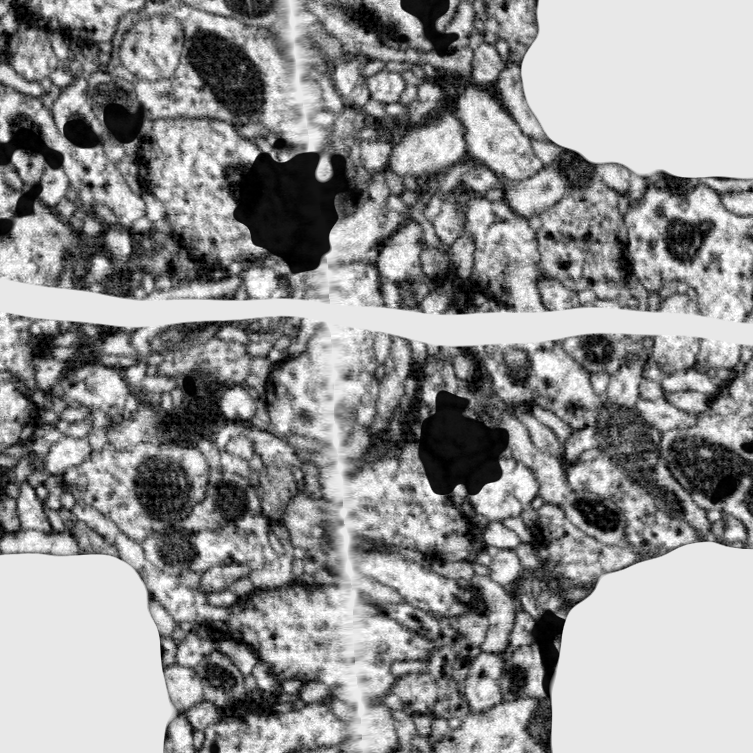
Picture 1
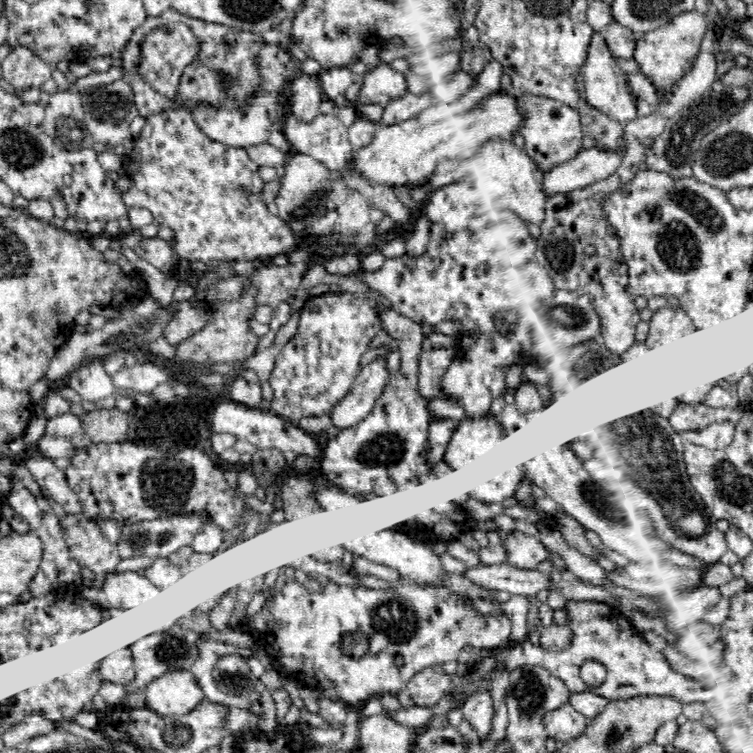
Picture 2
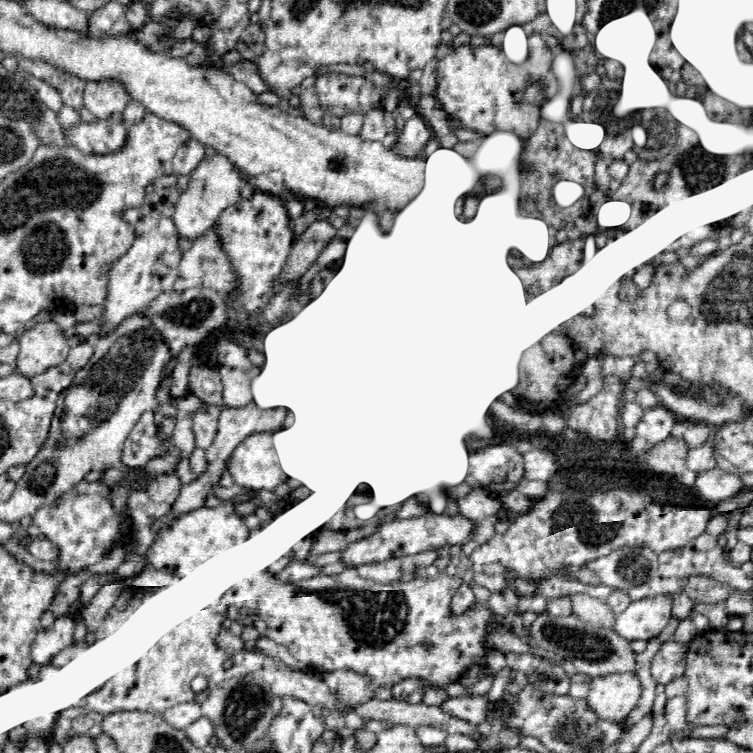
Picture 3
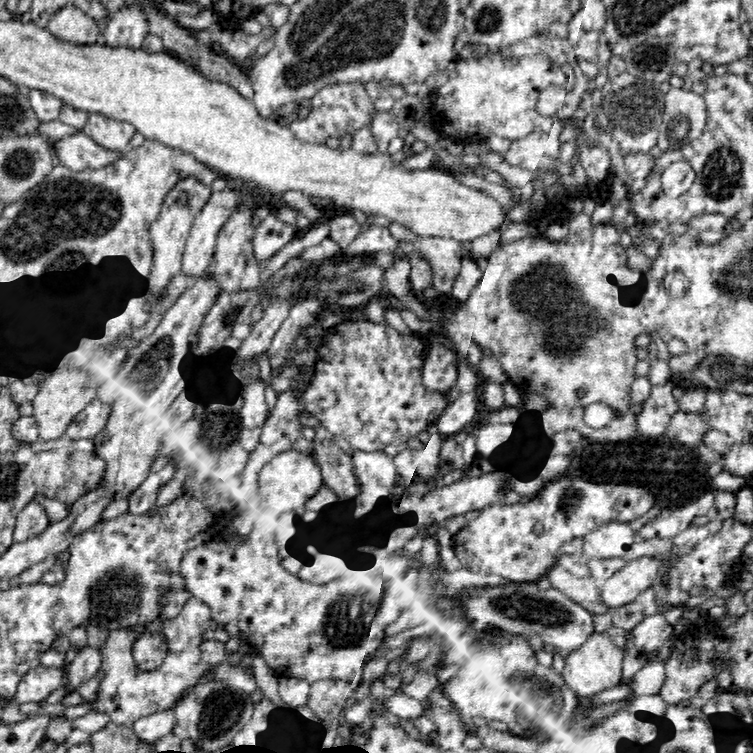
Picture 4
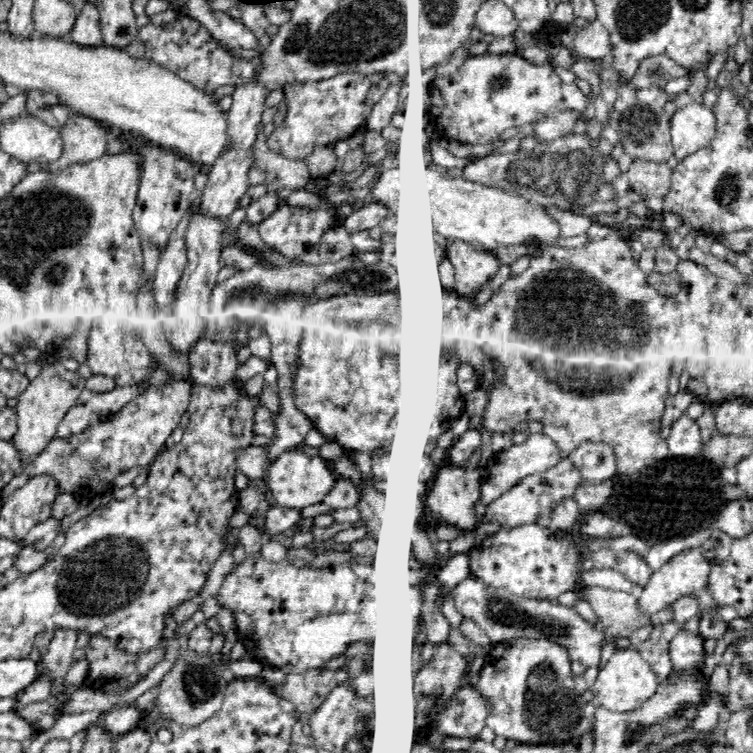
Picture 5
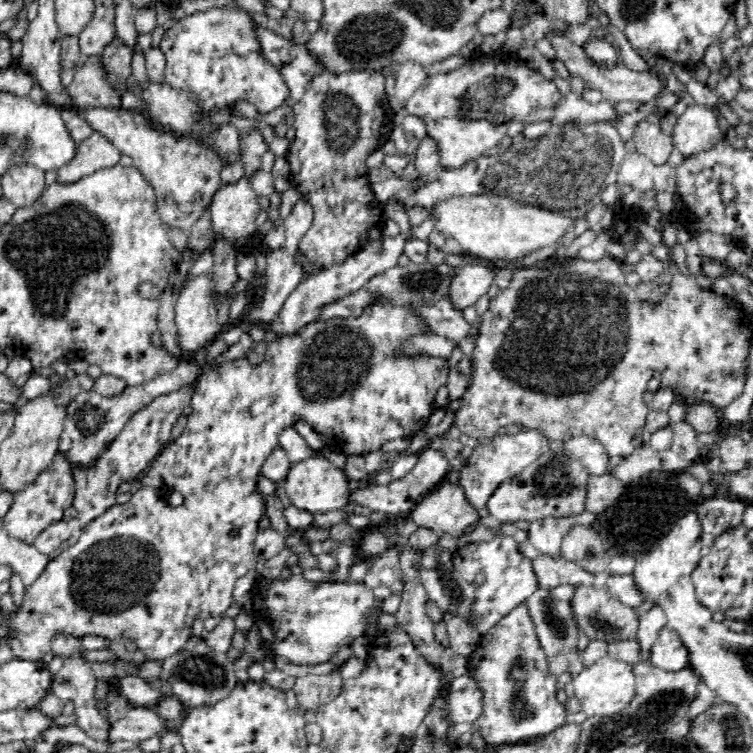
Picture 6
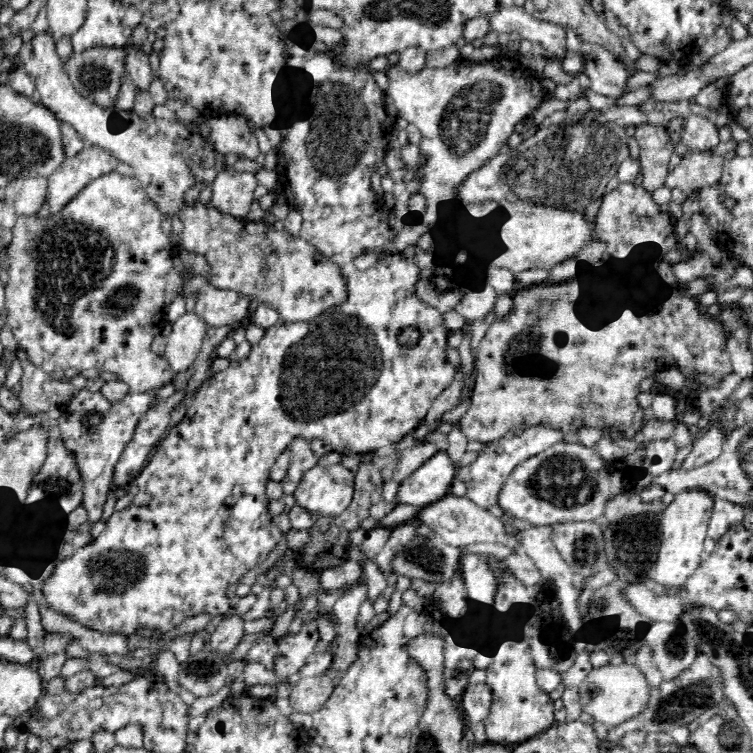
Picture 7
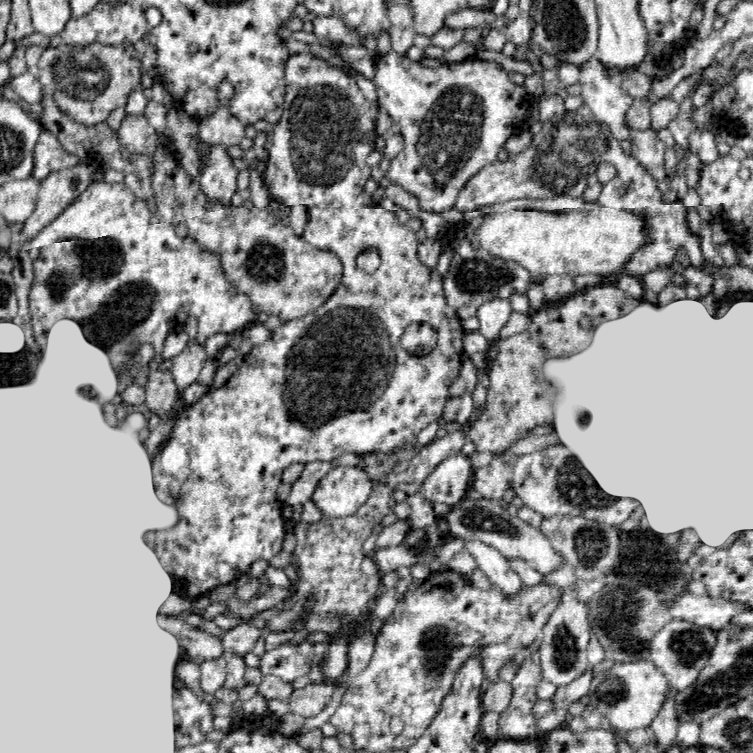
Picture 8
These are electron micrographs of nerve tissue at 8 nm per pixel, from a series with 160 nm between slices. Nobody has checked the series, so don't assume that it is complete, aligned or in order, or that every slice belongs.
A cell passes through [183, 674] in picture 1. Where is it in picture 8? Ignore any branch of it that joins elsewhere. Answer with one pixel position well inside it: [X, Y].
[631, 695]

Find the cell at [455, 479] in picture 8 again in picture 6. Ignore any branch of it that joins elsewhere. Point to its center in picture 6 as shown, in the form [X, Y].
[398, 499]

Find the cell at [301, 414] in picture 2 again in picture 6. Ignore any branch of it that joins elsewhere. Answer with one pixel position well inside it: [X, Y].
[142, 573]

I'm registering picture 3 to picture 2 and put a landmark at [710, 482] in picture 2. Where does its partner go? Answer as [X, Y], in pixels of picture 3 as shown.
[26, 432]

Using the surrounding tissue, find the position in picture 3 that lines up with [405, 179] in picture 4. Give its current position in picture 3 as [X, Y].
[395, 167]

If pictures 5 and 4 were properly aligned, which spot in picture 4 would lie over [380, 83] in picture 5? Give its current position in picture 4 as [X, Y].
[384, 88]

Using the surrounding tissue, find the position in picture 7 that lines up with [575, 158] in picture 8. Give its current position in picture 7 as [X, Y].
[585, 157]

